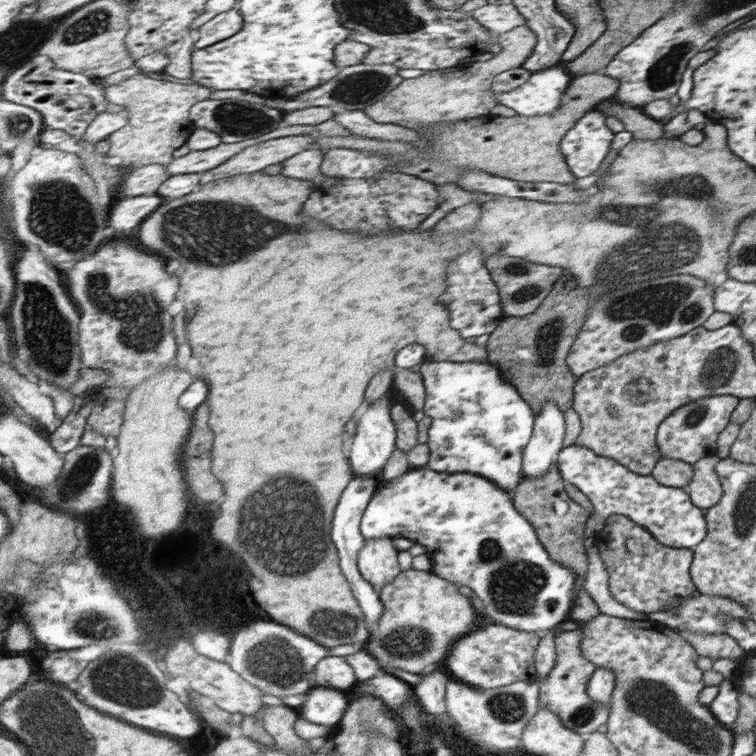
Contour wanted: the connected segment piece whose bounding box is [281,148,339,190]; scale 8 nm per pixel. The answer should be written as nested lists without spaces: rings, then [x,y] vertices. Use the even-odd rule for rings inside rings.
[[[312,148],[299,152],[290,159],[281,162],[281,174],[289,178],[311,180],[318,188],[324,190],[330,186],[335,186],[339,182],[338,178],[328,177],[320,173],[323,156],[322,150]]]

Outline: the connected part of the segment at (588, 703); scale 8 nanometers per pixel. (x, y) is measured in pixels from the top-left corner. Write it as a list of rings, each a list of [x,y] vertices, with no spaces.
[[[579,628],[562,631],[556,637],[557,665],[550,675],[539,683],[539,705],[555,713],[566,728],[585,737],[597,731],[602,724],[608,724],[610,703],[598,703],[589,696],[589,681],[596,669],[581,652],[582,636],[582,630]]]

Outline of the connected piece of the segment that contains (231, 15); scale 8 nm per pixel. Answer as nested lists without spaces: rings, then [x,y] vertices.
[[[228,10],[206,23],[197,32],[196,49],[208,48],[220,40],[234,36],[242,28],[242,16],[238,10]]]

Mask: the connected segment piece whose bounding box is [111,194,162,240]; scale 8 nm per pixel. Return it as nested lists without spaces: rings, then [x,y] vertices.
[[[158,194],[138,196],[113,202],[114,214],[111,216],[112,227],[115,229],[115,240],[122,236],[132,236],[134,230],[156,212],[162,204]]]

